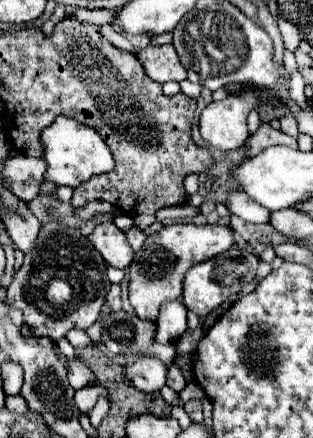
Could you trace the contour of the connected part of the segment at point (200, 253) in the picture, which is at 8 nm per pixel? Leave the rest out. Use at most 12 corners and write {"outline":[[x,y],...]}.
{"outline":[[172,224],[134,253],[130,303],[144,321],[182,297],[186,271],[230,249],[224,225]]}

